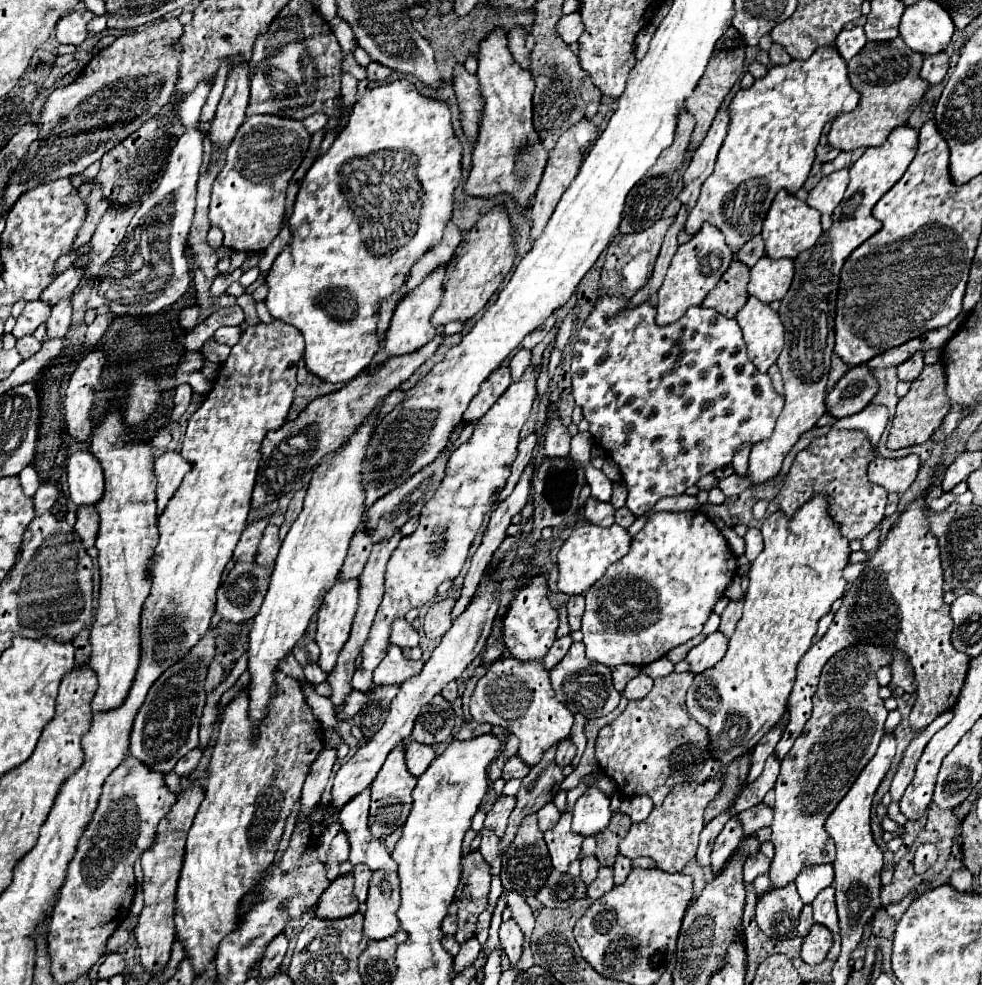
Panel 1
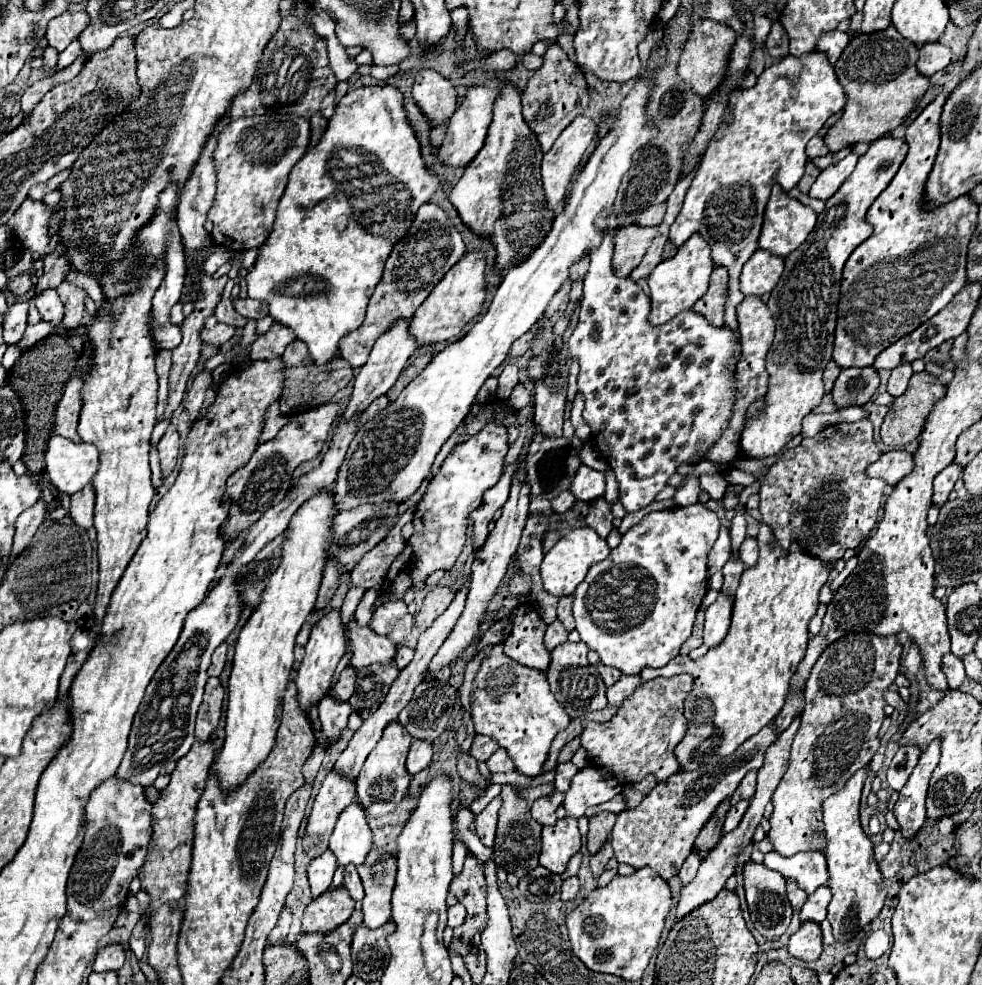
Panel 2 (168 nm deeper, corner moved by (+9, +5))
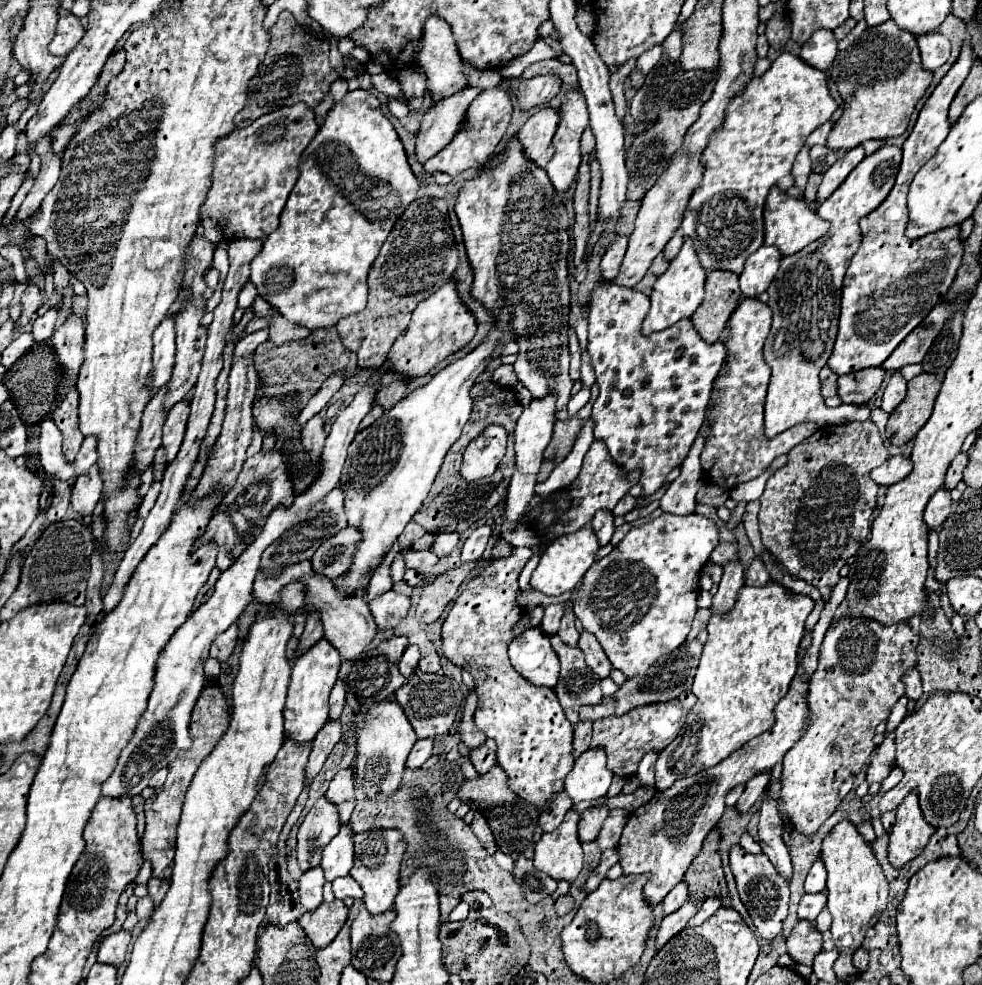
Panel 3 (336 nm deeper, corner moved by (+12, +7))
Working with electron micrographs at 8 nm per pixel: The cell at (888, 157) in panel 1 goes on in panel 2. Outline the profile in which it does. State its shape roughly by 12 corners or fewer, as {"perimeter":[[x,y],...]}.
{"perimeter":[[883,136],[785,258],[769,392],[741,434],[769,458],[823,398],[841,272],[907,156]]}

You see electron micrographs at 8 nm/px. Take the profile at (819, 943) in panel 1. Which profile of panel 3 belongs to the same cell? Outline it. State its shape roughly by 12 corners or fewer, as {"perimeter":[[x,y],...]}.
{"perimeter":[[810,920],[790,932],[788,954],[812,966],[822,950],[822,934]]}

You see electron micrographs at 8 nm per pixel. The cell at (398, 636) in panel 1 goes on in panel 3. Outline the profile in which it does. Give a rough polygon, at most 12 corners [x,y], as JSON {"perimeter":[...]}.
{"perimeter":[[388,590],[370,602],[378,630],[394,630],[410,598]]}

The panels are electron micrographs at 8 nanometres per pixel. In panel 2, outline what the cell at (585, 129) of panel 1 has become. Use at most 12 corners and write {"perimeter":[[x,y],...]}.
{"perimeter":[[577,116],[543,156],[549,208],[567,186],[595,138],[597,124]]}

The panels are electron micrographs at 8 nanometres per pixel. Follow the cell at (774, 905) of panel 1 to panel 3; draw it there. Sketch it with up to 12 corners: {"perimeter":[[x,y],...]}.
{"perimeter":[[730,850],[740,898],[766,940],[788,916],[788,882],[766,854]]}

